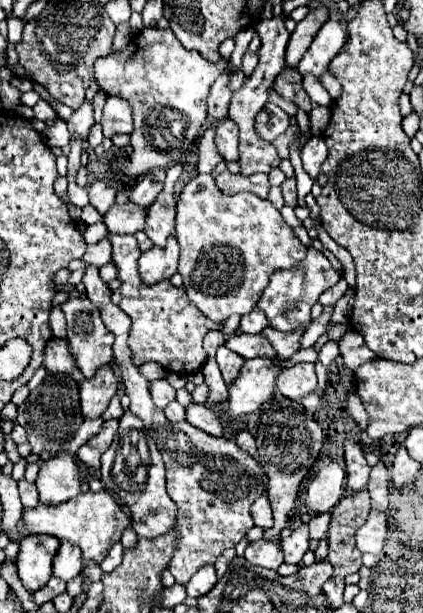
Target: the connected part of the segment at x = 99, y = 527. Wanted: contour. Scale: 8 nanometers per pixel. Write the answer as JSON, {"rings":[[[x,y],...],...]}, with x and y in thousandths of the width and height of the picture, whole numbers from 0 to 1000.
{"rings":[[[241,798],[236,804],[189,804],[184,811],[147,821],[147,824],[90,824],[85,830],[61,830],[57,834],[57,853],[71,869],[80,873],[123,873],[137,879],[170,883],[194,896],[194,918],[208,925],[213,918],[236,922],[255,899],[265,896],[270,886],[284,883],[293,863],[303,860],[307,847],[298,837],[274,824],[265,808]]]}

